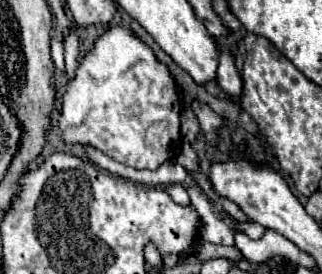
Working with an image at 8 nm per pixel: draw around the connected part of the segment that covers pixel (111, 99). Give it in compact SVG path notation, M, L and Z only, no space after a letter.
M109 26L79 62L75 76L67 80L63 90L63 106L59 116L59 136L65 144L91 146L109 158L131 166L135 170L155 170L163 162L175 158L181 144L181 100L175 78L167 64L163 64L151 46L147 46L135 32L125 26Z

